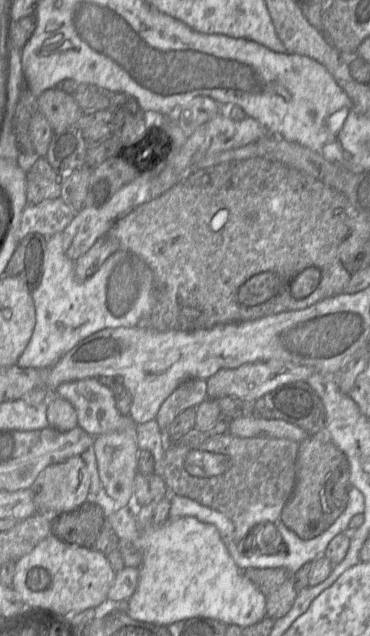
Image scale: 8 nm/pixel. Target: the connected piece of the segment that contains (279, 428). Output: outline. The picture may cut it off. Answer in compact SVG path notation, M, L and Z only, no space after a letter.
M253 416L232 419L228 433L242 438L289 439L301 443L309 434L284 420L271 420Z

